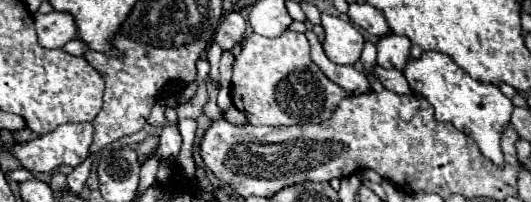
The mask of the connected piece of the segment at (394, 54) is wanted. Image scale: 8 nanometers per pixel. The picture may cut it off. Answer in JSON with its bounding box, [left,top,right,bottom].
[376,34,411,70]

